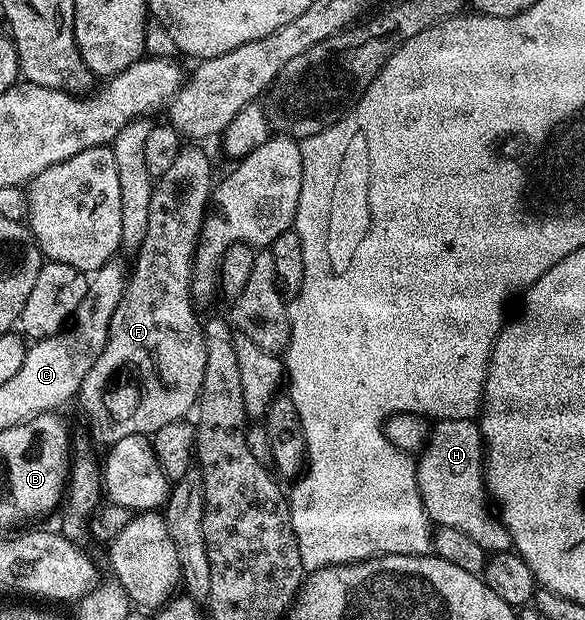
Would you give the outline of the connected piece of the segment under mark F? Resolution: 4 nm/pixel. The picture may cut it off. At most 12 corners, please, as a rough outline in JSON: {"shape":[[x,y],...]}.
{"shape":[[156,176],[107,345],[76,402],[104,445],[198,404],[193,265],[215,178]]}

